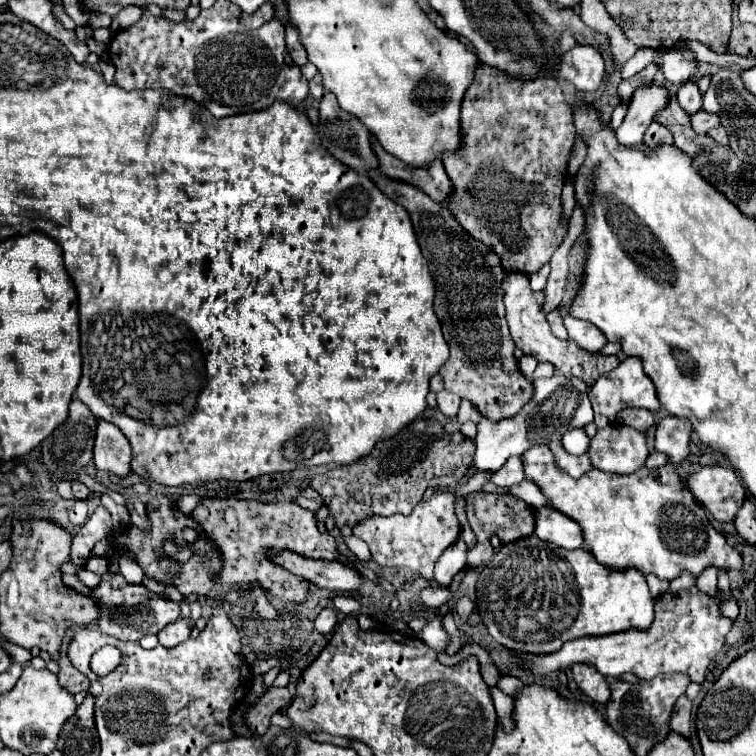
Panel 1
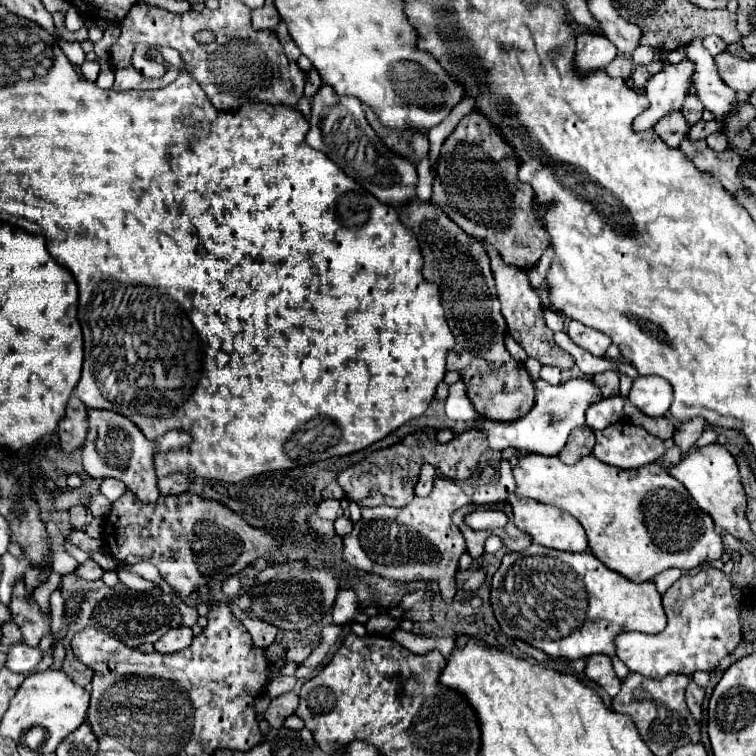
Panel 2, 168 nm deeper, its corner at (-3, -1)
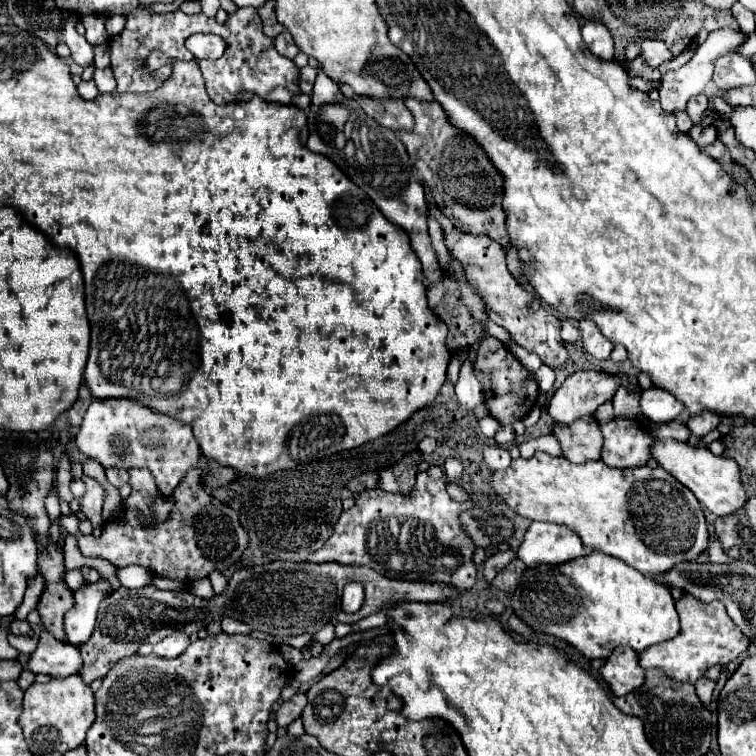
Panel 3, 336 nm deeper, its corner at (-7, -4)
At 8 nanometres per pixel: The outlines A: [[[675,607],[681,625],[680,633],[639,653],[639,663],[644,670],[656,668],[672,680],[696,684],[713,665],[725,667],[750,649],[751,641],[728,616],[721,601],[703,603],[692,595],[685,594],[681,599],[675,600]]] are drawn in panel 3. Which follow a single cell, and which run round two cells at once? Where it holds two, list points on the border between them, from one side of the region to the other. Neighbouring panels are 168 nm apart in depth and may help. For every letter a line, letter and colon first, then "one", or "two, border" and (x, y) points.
A: one

